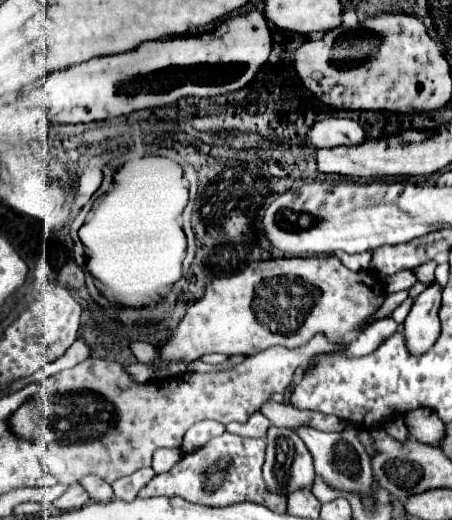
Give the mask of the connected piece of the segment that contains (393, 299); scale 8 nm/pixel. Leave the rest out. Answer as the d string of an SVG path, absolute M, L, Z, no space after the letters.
M402 290L402 292L396 292L396 294L388 294L388 298L386 298L386 302L382 304L382 308L380 308L380 312L376 312L376 316L378 318L382 318L382 316L388 316L398 304L402 304L404 300L408 298L408 290Z

